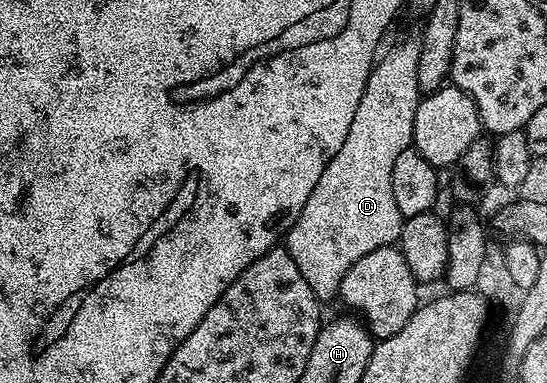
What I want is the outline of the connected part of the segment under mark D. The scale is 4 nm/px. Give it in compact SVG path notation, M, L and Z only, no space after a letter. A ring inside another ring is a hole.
M416 38L405 39L374 62L343 146L327 161L319 185L311 189L303 213L283 240L318 300L333 298L353 266L366 255L400 240L403 216L395 205L395 193L391 193L391 168L395 157L413 146L415 109L423 98L419 89L420 48ZM316 255L333 255L333 259L313 259Z

